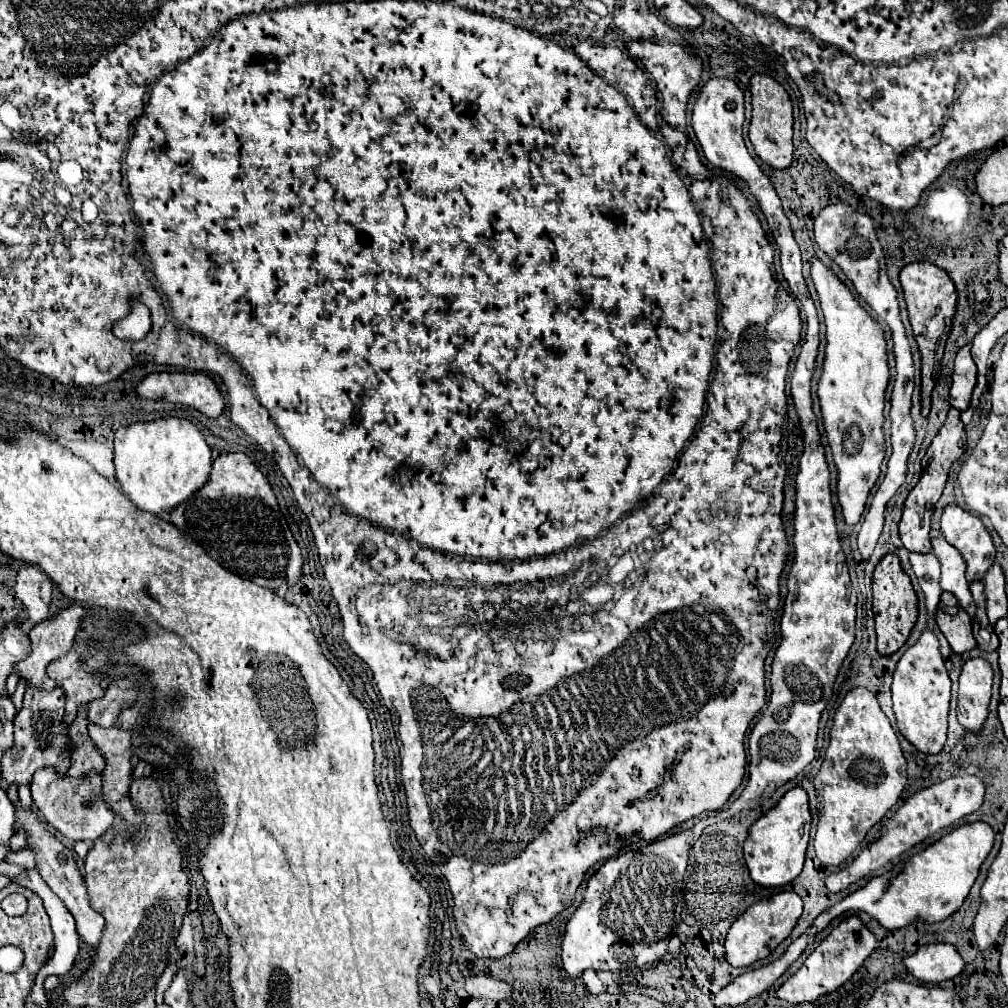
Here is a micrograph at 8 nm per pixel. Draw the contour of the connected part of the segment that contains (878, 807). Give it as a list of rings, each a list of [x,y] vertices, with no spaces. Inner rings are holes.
[[[863,687],[851,689],[833,717],[829,747],[815,775],[819,795],[815,853],[819,861],[825,865],[841,865],[855,851],[867,831],[897,803],[907,783],[905,769],[907,763],[899,739],[881,711],[877,697]]]

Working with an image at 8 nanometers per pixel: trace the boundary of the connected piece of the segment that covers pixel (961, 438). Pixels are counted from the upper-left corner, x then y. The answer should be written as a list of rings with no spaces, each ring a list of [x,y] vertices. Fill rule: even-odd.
[[[949,409],[947,413],[947,421],[943,423],[943,427],[939,429],[939,433],[935,435],[935,439],[931,441],[925,457],[923,457],[923,473],[919,483],[913,487],[913,491],[909,493],[909,497],[905,499],[905,507],[903,507],[903,517],[899,521],[899,535],[903,541],[903,547],[907,551],[915,551],[915,553],[929,553],[931,551],[931,541],[929,541],[929,521],[935,509],[935,503],[939,501],[951,463],[955,459],[959,459],[967,449],[965,443],[965,429],[963,423],[959,419],[959,411],[957,409]]]

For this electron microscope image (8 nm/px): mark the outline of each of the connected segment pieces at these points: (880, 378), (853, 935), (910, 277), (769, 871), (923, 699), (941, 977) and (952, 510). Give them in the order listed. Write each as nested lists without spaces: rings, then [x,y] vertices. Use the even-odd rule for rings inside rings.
[[[811,261],[811,277],[821,301],[827,325],[823,373],[817,385],[825,435],[837,465],[837,499],[847,525],[855,525],[865,511],[867,495],[877,483],[885,459],[883,403],[889,383],[887,343],[883,329],[855,301],[851,291],[819,261]]]
[[[855,915],[847,917],[841,921],[815,949],[813,953],[805,959],[803,967],[789,977],[779,989],[777,997],[787,1001],[787,1003],[803,1003],[803,1001],[815,1001],[819,995],[831,993],[837,987],[841,987],[845,981],[853,977],[853,973],[863,965],[863,961],[877,949],[877,939],[875,935],[863,925],[863,921]]]
[[[931,263],[905,265],[899,273],[899,281],[903,287],[913,335],[915,335],[915,341],[917,341],[919,353],[921,353],[921,379],[923,379],[923,383],[921,383],[921,413],[923,413],[923,417],[927,417],[929,415],[929,399],[931,399],[931,391],[935,385],[935,379],[933,379],[935,349],[937,349],[937,341],[943,339],[943,335],[947,337],[947,333],[949,333],[949,325],[955,315],[957,291],[955,291],[949,275]]]
[[[801,787],[787,791],[771,811],[767,811],[761,819],[757,819],[751,825],[749,835],[745,839],[745,863],[751,877],[759,885],[781,887],[793,881],[801,873],[809,841],[809,825],[811,825],[811,813],[807,803],[807,793]]]
[[[925,629],[919,641],[909,647],[893,673],[893,711],[899,733],[919,751],[937,755],[947,741],[947,713],[951,697],[951,681],[939,653],[939,641],[931,629]]]
[[[947,943],[923,945],[915,955],[905,957],[903,963],[909,973],[913,973],[923,983],[941,983],[953,979],[965,967],[965,961],[957,949]]]
[[[947,505],[941,515],[941,531],[967,561],[967,581],[983,579],[995,561],[995,545],[981,519],[957,505]]]

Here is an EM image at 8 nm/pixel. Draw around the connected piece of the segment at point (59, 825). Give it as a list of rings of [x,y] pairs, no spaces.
[[[53,767],[37,769],[31,781],[31,797],[39,813],[43,813],[43,819],[71,841],[95,841],[115,819],[113,809],[103,799],[103,777],[99,771],[73,779],[59,775]]]

